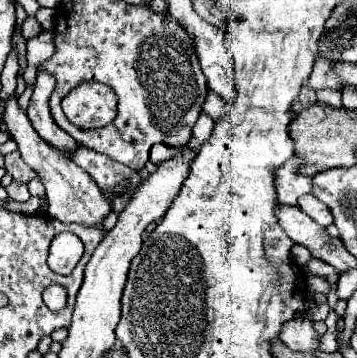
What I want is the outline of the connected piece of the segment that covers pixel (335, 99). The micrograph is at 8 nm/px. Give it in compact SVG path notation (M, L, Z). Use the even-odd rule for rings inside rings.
M321 89L316 91L317 99L335 108L341 107L341 92L339 90Z

